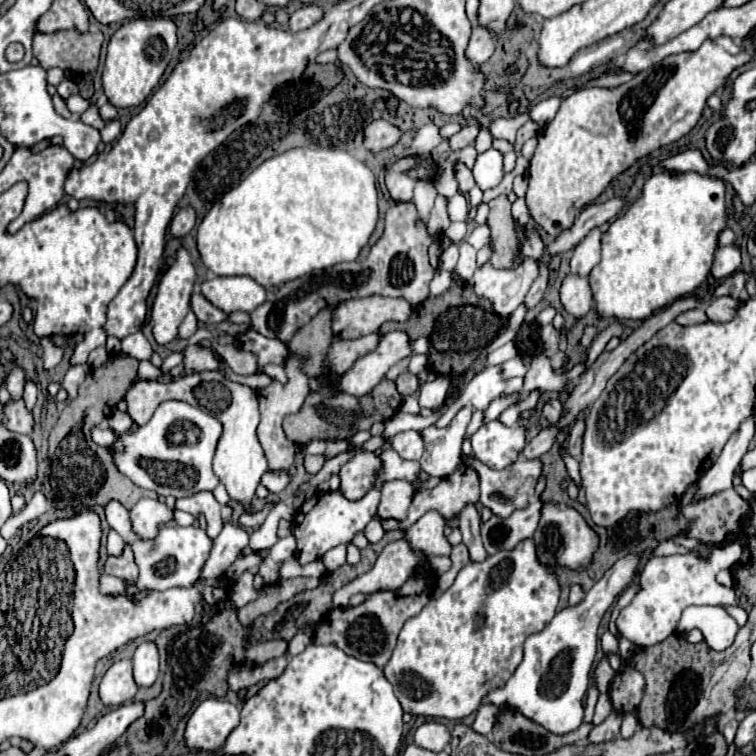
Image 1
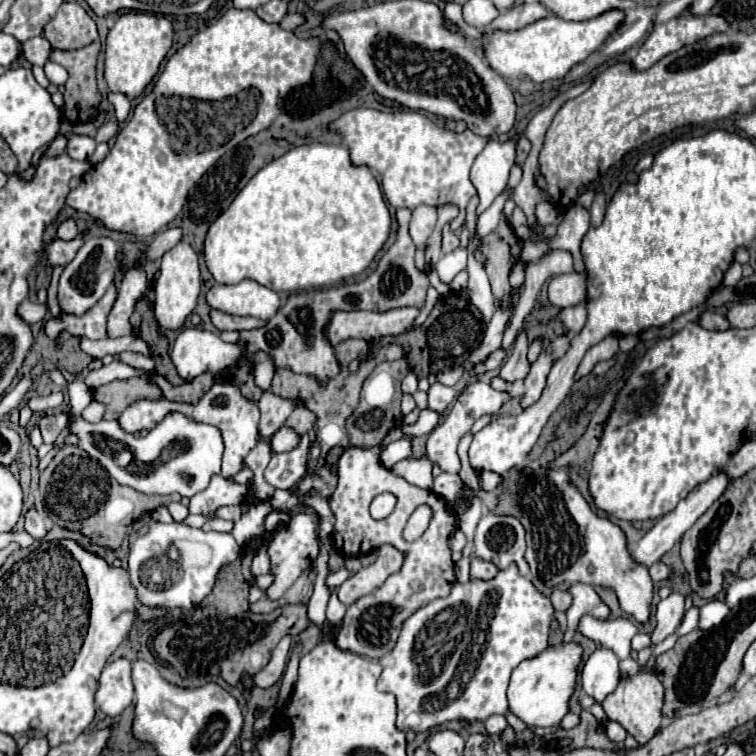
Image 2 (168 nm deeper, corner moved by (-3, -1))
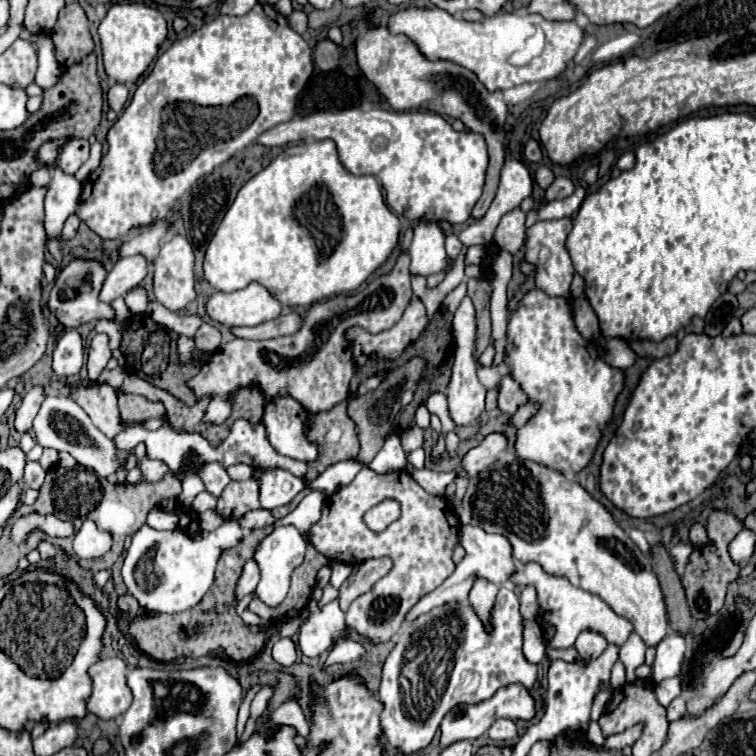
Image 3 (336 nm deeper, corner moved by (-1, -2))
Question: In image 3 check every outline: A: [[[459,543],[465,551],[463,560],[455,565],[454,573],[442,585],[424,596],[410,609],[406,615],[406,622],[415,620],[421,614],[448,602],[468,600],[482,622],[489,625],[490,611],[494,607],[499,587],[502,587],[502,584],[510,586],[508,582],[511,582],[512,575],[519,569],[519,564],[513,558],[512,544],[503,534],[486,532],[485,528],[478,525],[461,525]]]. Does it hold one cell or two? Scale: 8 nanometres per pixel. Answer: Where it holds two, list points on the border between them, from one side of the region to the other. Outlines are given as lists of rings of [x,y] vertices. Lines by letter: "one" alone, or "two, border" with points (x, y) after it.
A: two, border (499, 586), (485, 577), (477, 576), (472, 581), (466, 595), (468, 599)

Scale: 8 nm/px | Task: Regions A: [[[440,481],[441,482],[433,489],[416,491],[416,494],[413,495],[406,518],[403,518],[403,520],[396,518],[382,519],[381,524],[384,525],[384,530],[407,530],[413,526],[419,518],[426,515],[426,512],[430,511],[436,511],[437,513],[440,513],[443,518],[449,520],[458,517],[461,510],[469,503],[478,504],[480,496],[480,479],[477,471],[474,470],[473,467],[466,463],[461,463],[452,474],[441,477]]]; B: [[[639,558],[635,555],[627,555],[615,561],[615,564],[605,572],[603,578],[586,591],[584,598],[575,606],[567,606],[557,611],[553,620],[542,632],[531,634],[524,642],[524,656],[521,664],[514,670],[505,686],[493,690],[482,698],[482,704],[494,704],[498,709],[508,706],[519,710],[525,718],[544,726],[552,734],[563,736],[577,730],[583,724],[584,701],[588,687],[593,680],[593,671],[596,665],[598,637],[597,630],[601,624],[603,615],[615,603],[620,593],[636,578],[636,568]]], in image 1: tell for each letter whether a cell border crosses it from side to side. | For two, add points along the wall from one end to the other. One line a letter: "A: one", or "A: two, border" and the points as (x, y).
A: one
B: one

